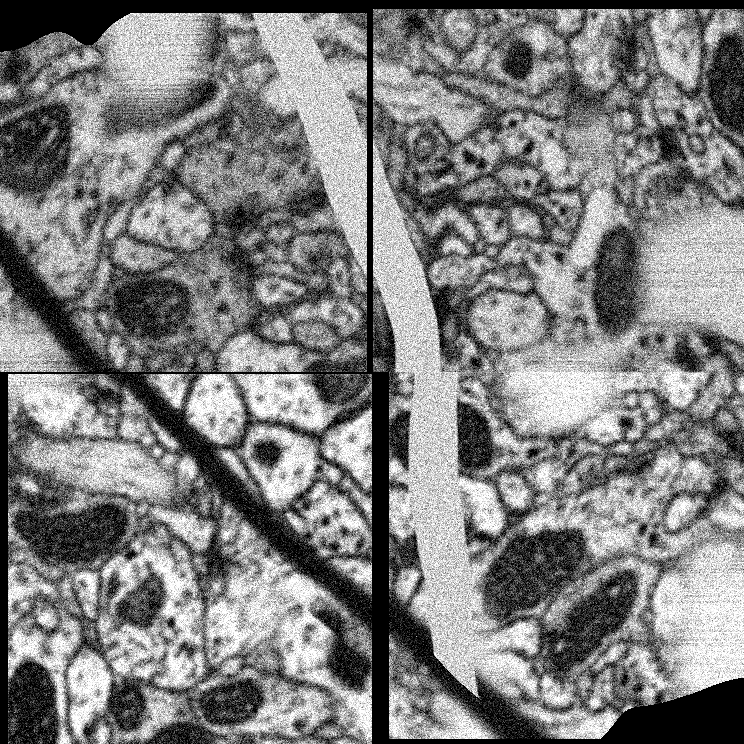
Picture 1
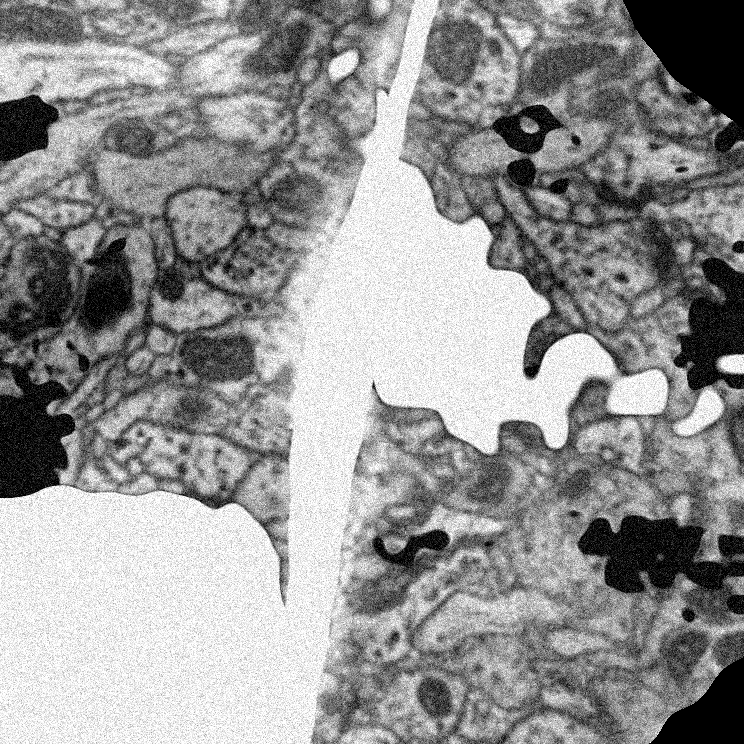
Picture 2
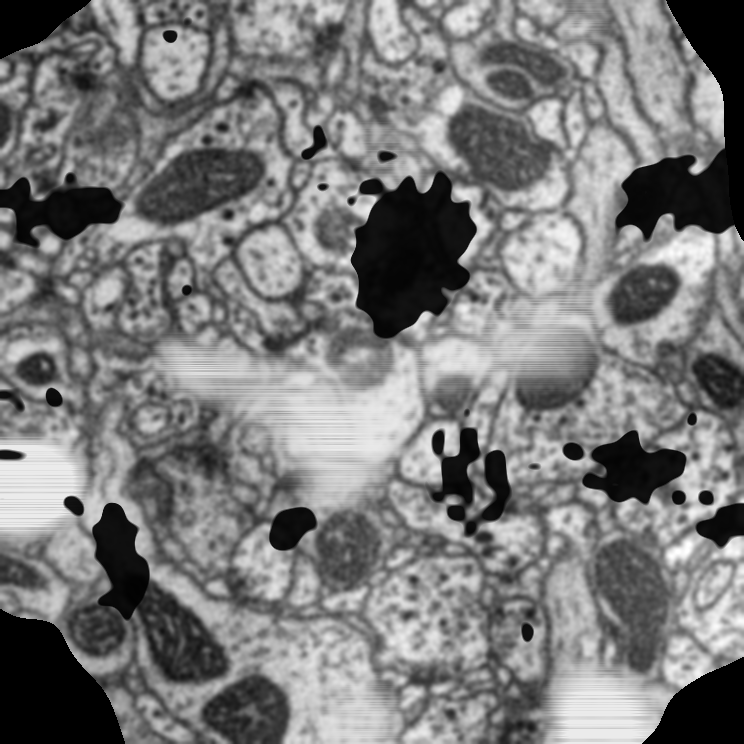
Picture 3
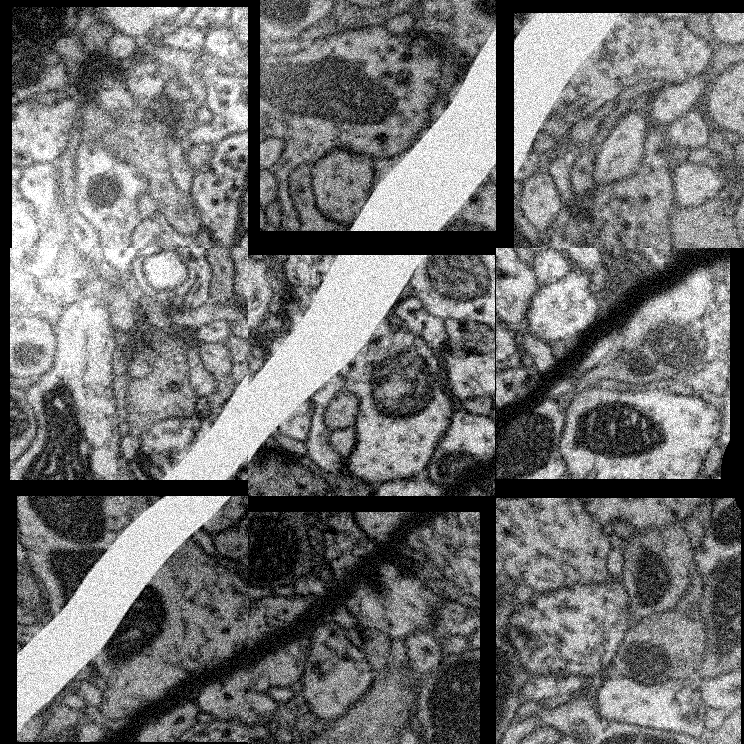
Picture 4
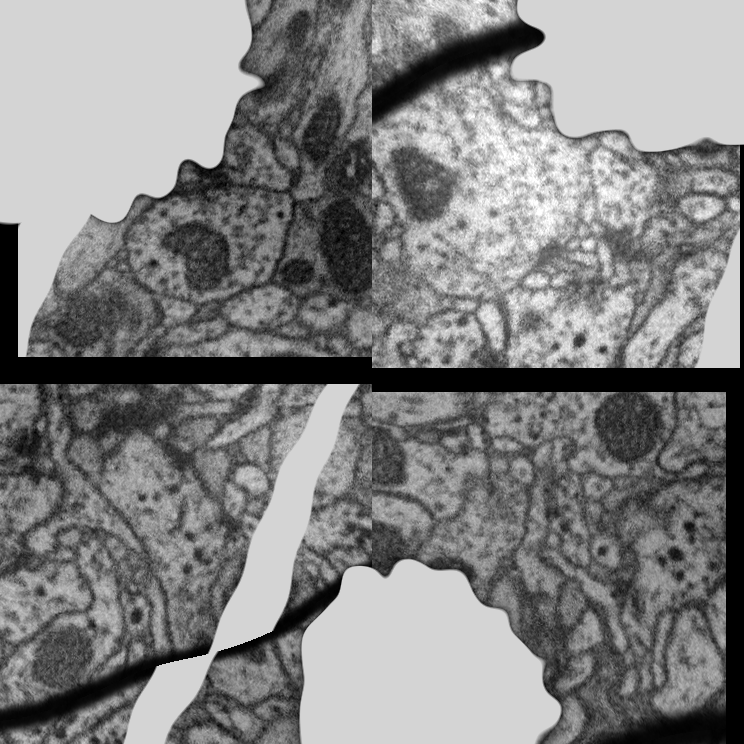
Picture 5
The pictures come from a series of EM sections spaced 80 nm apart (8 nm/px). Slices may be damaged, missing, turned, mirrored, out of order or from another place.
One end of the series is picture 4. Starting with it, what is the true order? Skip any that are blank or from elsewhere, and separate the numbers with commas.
4, 3, 1, 2, 5

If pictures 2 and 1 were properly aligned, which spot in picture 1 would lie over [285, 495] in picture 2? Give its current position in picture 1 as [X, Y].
[496, 310]

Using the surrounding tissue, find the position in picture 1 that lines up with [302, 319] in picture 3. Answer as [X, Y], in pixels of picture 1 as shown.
[448, 327]

